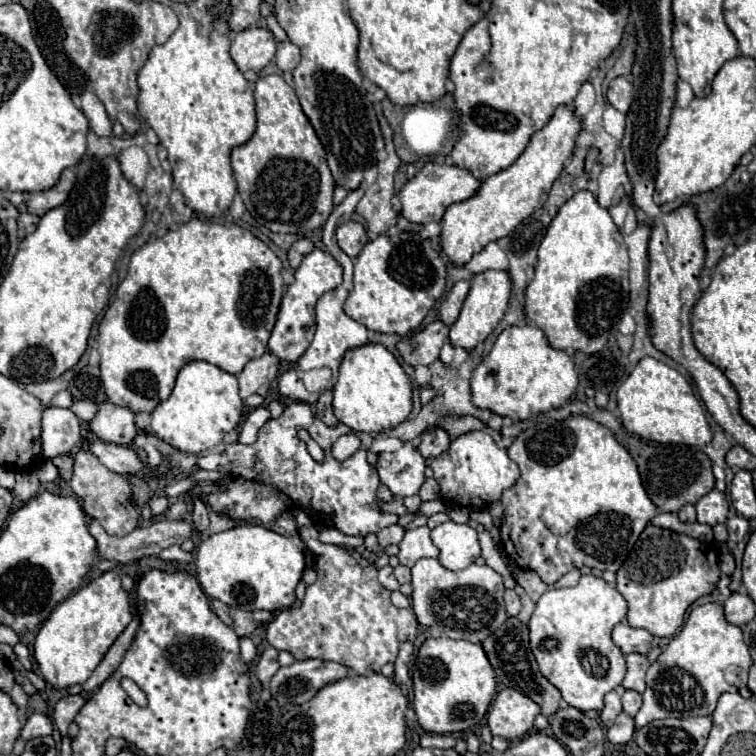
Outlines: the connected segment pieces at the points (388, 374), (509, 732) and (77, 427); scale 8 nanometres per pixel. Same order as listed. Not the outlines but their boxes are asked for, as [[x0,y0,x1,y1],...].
[[333,344,411,436],[487,688,539,740],[41,408,81,460]]

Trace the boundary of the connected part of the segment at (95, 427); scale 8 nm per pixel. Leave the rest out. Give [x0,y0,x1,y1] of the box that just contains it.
[85,402,145,446]

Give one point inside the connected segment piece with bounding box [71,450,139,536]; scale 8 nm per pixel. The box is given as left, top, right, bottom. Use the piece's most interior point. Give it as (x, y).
(106, 495)

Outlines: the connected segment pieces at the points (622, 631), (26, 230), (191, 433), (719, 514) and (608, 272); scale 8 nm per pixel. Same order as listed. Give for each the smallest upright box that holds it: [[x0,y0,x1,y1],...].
[[613,622,653,654],[17,212,39,240],[151,360,243,454],[695,488,729,526],[525,190,629,352]]

